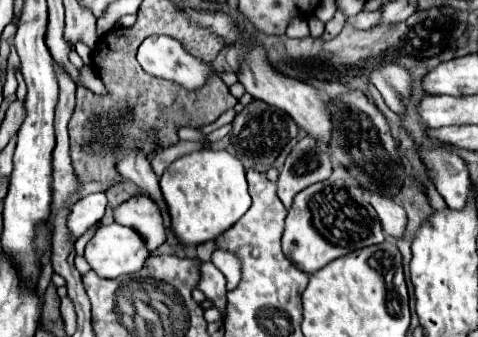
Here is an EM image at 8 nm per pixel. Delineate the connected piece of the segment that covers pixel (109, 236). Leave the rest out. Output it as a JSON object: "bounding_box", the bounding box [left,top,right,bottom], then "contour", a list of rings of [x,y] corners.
{"bounding_box":[84,222,150,278],"contour":[[[116,222],[100,226],[84,248],[84,258],[100,278],[118,278],[134,274],[150,256],[136,230]]]}

